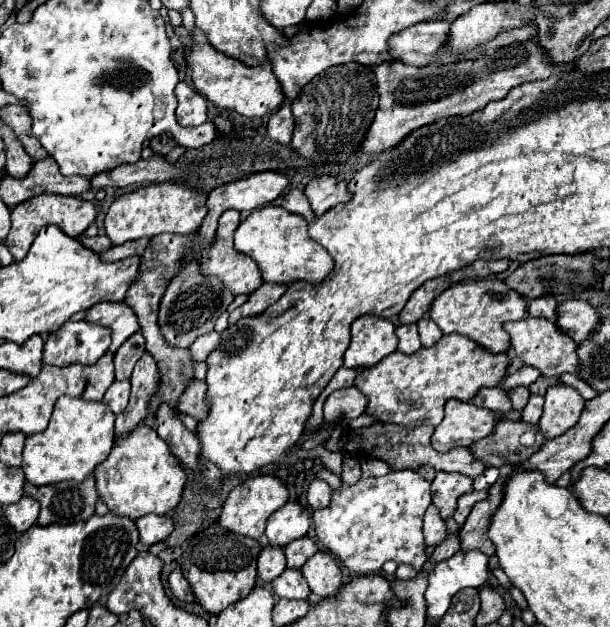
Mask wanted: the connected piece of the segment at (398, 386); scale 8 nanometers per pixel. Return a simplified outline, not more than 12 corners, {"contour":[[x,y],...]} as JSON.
{"contour":[[443,335],[363,369],[367,413],[401,427],[443,419],[507,375],[507,353]]}

